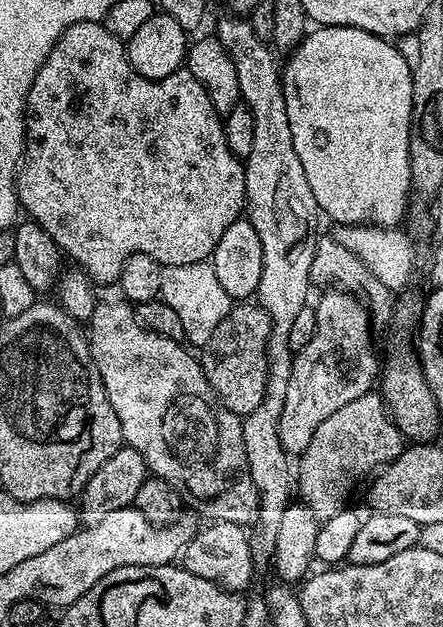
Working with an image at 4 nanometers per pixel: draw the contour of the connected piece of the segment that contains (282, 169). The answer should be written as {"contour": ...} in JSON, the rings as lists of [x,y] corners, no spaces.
{"contour":[[[227,17],[213,28],[215,38],[225,47],[225,53],[233,61],[233,69],[237,69],[237,85],[239,98],[253,113],[253,149],[245,156],[245,204],[246,218],[250,219],[253,229],[257,229],[257,237],[261,237],[261,281],[257,292],[257,303],[267,311],[271,319],[271,334],[267,343],[267,384],[264,399],[256,409],[242,418],[242,441],[245,444],[246,461],[249,462],[249,473],[254,487],[258,489],[258,517],[253,527],[251,552],[256,564],[270,562],[274,556],[278,526],[281,525],[282,514],[291,501],[289,496],[289,462],[290,458],[280,443],[279,423],[281,409],[285,405],[285,389],[289,389],[291,361],[293,352],[289,341],[289,329],[293,329],[293,320],[303,307],[308,306],[307,290],[312,290],[311,270],[313,269],[313,253],[315,242],[321,238],[319,219],[321,212],[317,205],[317,197],[313,197],[313,189],[309,189],[309,181],[305,177],[305,169],[301,169],[301,161],[297,161],[297,149],[293,149],[293,133],[289,129],[289,113],[285,109],[285,93],[281,82],[281,67],[271,56],[272,48],[257,33],[253,33],[253,25],[243,17]]]}

